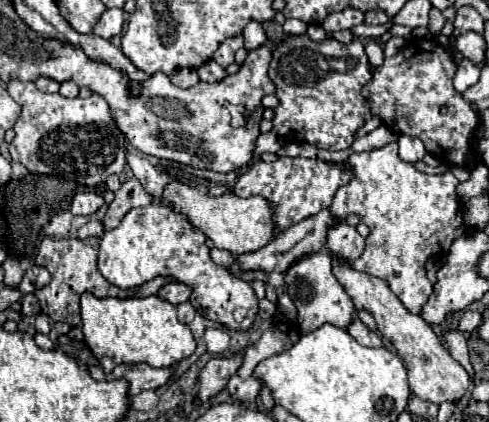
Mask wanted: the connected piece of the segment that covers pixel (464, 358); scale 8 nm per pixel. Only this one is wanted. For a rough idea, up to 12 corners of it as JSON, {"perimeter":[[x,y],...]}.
{"perimeter":[[457,329],[443,333],[451,357],[461,363],[469,375],[469,361],[467,339]]}

